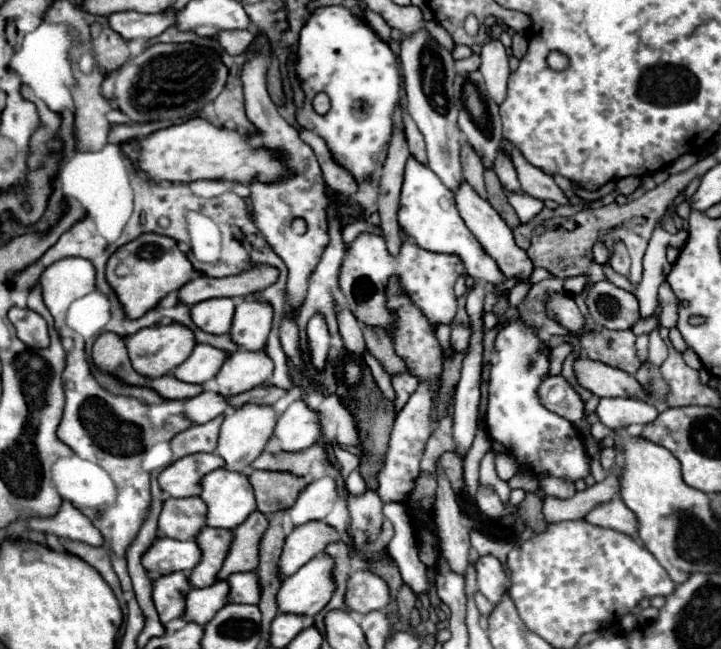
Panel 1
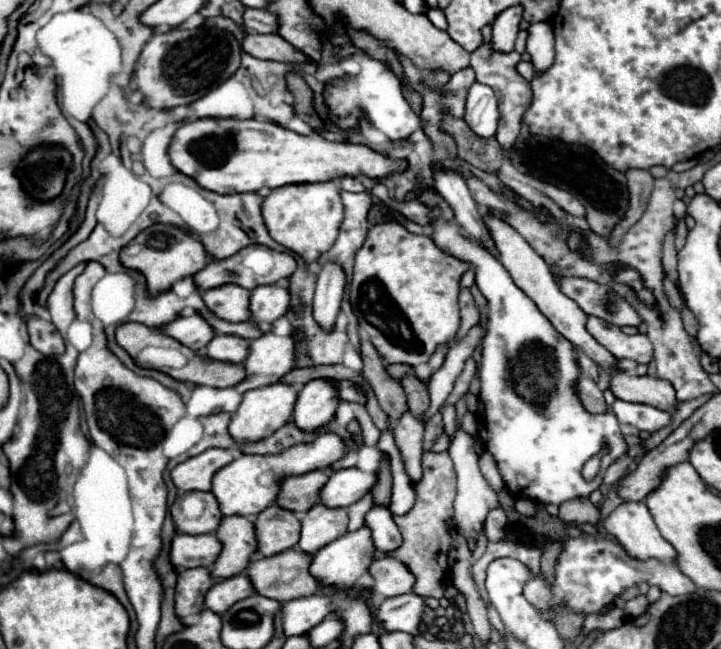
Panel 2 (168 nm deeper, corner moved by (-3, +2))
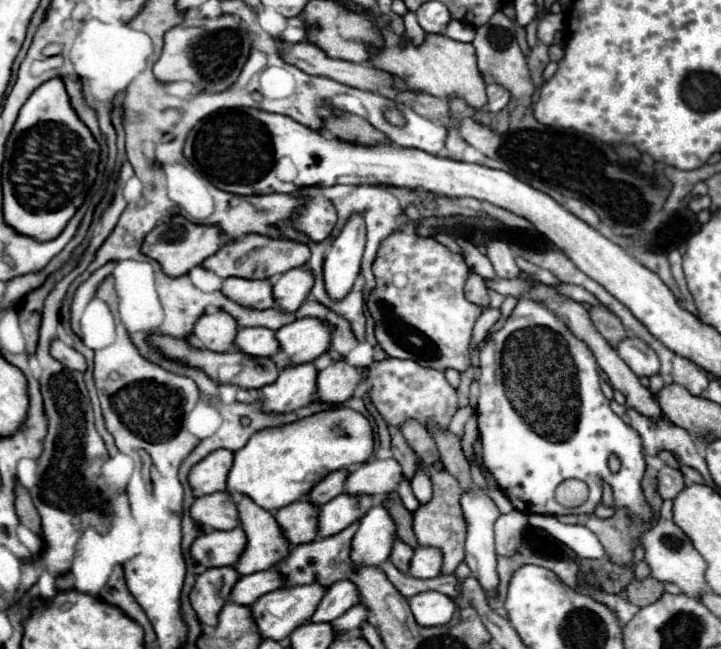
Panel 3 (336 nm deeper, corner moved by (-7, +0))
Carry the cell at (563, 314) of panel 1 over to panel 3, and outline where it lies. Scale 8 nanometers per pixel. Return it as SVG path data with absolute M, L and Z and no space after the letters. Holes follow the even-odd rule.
M627 337L625 341L621 341L617 353L637 377L653 377L659 373L659 361L653 349L649 349L649 345L637 341L635 337Z

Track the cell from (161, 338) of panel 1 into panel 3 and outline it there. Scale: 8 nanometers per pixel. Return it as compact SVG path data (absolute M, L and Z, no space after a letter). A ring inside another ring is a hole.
M225 311L203 315L191 334L191 345L217 353L227 353L237 349L235 347L237 331L239 331L237 321Z

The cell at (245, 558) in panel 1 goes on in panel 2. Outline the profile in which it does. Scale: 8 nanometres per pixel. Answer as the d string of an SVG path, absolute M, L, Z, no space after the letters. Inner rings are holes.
M269 505L255 517L257 535L257 555L271 557L297 545L301 523L291 511L277 505Z

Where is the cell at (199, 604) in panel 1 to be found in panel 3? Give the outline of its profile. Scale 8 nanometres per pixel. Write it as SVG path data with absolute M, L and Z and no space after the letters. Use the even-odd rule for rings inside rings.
M267 569L267 571L257 571L251 575L243 575L237 585L231 591L229 601L235 601L239 605L251 605L255 603L261 595L279 589L285 583L285 577L277 569Z

